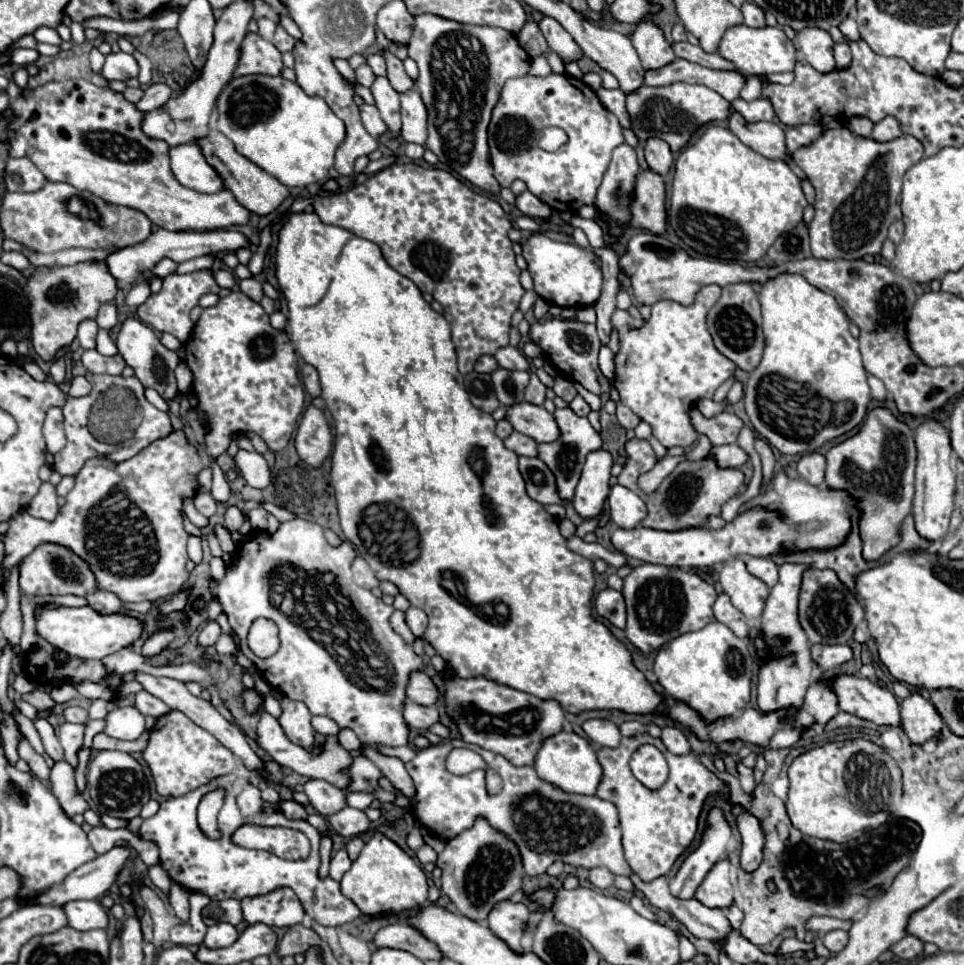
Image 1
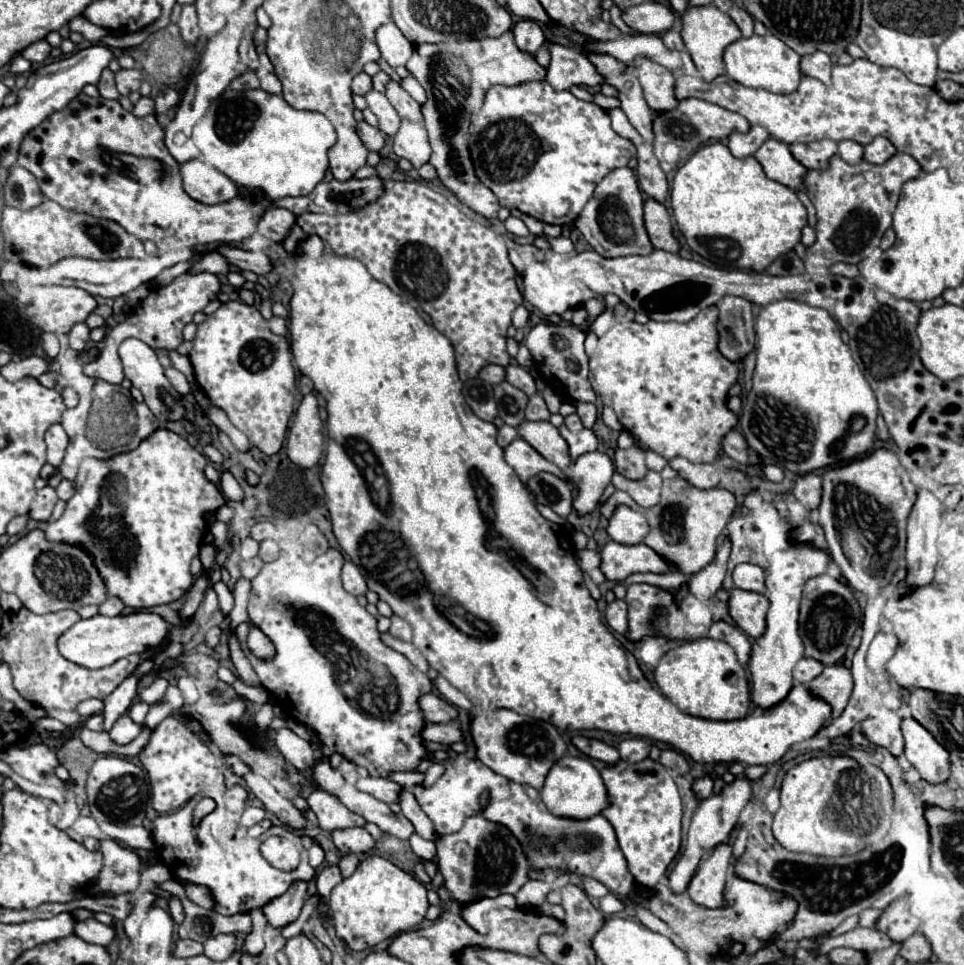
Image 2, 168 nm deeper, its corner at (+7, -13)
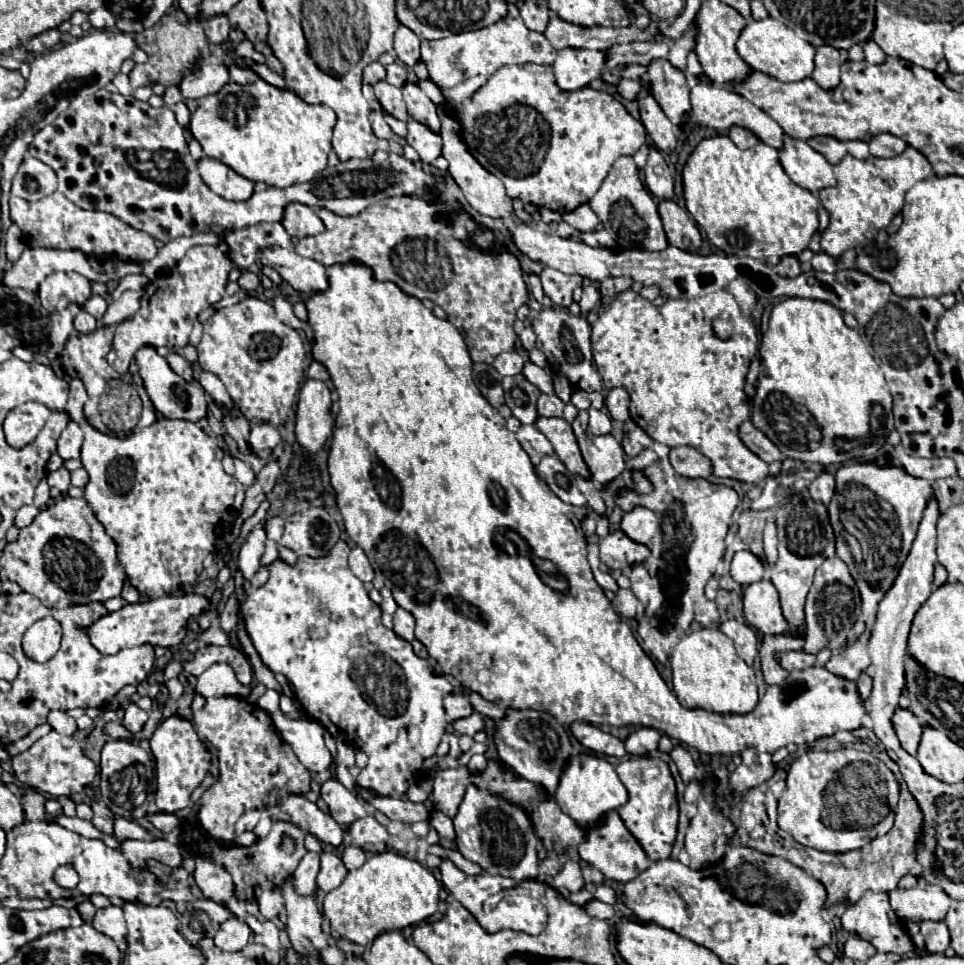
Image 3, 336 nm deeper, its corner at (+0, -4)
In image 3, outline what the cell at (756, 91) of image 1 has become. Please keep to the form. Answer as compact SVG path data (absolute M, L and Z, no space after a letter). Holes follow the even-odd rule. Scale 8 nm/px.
M698 83L692 89L690 99L692 99L692 115L696 117L696 121L700 125L716 129L716 131L728 131L732 125L736 125L736 127L742 127L742 129L754 133L762 143L766 143L770 147L776 147L776 149L782 149L784 133L782 133L780 125L766 111L754 107L748 99L744 99L736 91L732 91L728 87L714 85L714 83Z

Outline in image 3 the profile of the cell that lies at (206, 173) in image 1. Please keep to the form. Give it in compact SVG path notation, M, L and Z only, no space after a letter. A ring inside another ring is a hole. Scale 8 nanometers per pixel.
M204 157L200 161L200 173L202 173L206 185L214 193L224 197L226 201L246 201L252 195L252 189L254 189L252 181L234 173L220 161Z

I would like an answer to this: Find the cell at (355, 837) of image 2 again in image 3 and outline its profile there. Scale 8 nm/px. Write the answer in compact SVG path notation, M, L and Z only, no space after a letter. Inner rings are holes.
M372 815L352 823L350 839L358 849L362 849L366 853L382 853L382 851L386 851L386 847L390 843L388 831Z

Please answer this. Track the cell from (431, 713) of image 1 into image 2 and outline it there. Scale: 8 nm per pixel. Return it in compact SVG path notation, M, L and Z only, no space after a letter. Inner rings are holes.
M425 724L421 730L425 742L439 742L439 744L453 744L463 740L461 730L455 724Z

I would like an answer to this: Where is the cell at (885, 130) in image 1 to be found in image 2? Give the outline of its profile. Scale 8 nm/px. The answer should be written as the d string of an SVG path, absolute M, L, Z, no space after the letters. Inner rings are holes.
M879 136L879 138L875 138L871 144L865 146L865 160L867 160L867 162L873 162L873 164L883 164L883 162L887 162L895 152L897 152L895 146L893 146L887 138Z

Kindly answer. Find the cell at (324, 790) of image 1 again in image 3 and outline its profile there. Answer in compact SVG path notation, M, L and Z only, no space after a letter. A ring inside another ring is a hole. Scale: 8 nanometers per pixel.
M330 779L322 785L322 799L324 799L330 815L342 825L352 825L354 821L368 815L366 805L362 801L358 801L350 791L346 791L334 779Z

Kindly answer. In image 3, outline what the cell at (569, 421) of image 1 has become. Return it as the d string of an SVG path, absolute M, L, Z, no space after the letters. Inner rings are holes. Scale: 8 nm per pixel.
M588 409L588 431L592 435L604 435L610 433L610 417L604 411L596 411L596 409Z

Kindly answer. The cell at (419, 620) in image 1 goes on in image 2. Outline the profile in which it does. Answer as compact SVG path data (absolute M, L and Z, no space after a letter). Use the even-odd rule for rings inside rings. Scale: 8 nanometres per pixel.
M393 616L393 618L391 618L391 628L389 628L389 634L391 634L393 638L403 640L403 642L411 642L411 638L413 638L413 628L411 628L411 626L409 626L403 618Z

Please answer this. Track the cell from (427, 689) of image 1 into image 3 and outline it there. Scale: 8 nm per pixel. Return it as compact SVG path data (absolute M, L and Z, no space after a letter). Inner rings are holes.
M452 693L444 699L444 707L446 707L446 717L448 717L448 723L454 723L458 719L464 719L468 715L474 713L470 701L466 699L466 695L462 693Z

